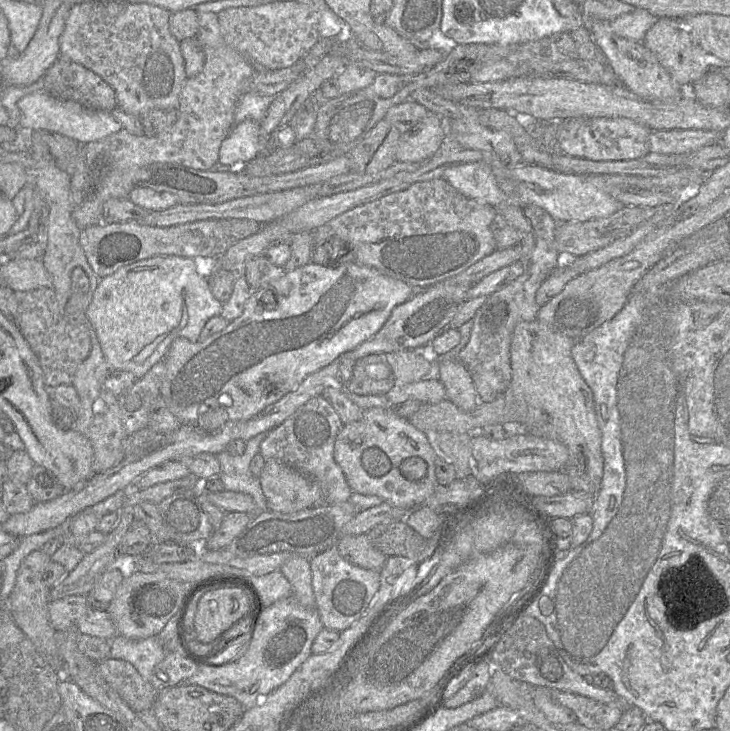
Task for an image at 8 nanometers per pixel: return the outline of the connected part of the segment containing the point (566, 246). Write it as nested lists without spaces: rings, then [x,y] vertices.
[[[626,205],[606,217],[591,219],[588,221],[557,223],[554,233],[555,247],[560,253],[567,253],[576,257],[585,255],[605,247],[619,238],[631,234],[636,228],[650,219],[655,211],[655,207],[632,207]]]

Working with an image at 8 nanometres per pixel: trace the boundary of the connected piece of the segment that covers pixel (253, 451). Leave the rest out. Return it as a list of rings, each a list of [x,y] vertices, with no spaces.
[[[262,432],[247,440],[245,451],[239,456],[232,456],[225,450],[217,455],[221,468],[218,476],[224,490],[250,495],[255,503],[255,514],[267,511],[268,506],[259,479],[251,474],[249,467],[252,458],[260,452],[261,442],[267,434]]]

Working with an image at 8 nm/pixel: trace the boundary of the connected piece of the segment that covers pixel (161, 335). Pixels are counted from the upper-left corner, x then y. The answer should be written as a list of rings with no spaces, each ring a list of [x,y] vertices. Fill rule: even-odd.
[[[157,255],[102,278],[86,315],[110,369],[128,371],[139,379],[164,359],[176,339],[197,342],[206,322],[220,315],[222,304],[198,272],[194,258]]]

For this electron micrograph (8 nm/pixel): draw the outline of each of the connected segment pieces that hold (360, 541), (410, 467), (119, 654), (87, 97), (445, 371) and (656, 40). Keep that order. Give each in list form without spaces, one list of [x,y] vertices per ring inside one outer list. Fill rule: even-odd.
[[[366,534],[341,536],[334,547],[352,564],[377,572],[387,560],[387,556],[371,544]]]
[[[366,409],[360,420],[345,424],[336,438],[333,456],[353,492],[378,496],[399,508],[423,506],[437,486],[435,461],[438,456],[426,434],[391,409]]]
[[[118,635],[111,640],[110,658],[129,662],[149,682],[154,668],[166,654],[158,636],[131,639]]]
[[[59,56],[43,76],[43,89],[61,100],[112,112],[118,106],[115,91],[90,69]]]
[[[458,360],[439,361],[439,381],[445,387],[447,399],[462,411],[472,412],[481,404],[470,373]]]
[[[676,18],[657,19],[641,43],[657,57],[680,87],[693,85],[710,71],[710,54],[701,48],[688,31],[682,28],[680,21]]]

